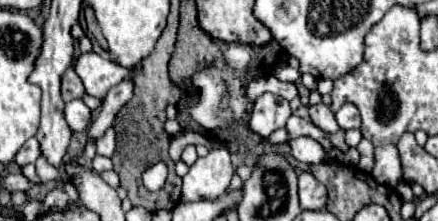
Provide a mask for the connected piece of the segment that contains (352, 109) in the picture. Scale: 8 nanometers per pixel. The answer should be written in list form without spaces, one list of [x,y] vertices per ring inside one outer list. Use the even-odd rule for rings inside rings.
[[[345,103],[337,113],[337,123],[341,129],[353,129],[353,127],[361,127],[361,117],[359,117],[359,111],[355,105],[351,103]]]

